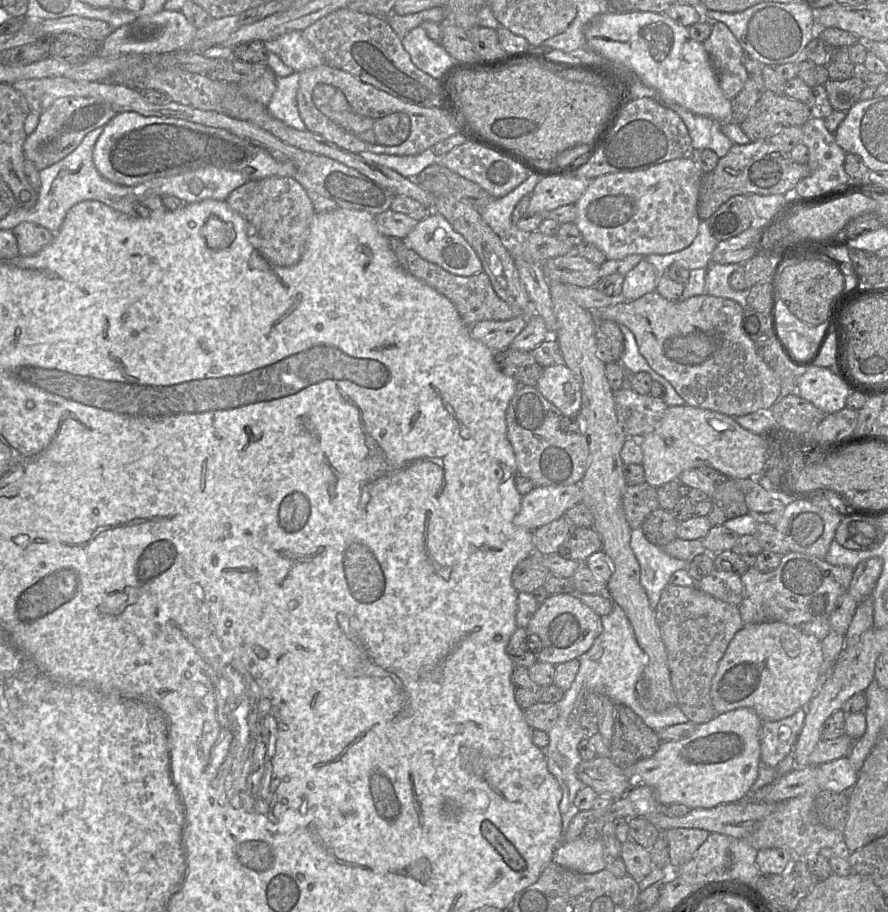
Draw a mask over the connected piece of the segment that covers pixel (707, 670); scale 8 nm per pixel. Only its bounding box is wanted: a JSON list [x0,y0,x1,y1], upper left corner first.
[654,569,745,725]

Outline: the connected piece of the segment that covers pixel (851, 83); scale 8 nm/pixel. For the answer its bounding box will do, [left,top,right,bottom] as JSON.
[823,76,866,112]

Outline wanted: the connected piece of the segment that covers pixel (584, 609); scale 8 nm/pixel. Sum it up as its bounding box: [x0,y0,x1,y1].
[526,594,603,666]

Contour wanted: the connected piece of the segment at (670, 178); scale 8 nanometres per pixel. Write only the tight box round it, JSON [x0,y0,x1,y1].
[575,158,703,260]

